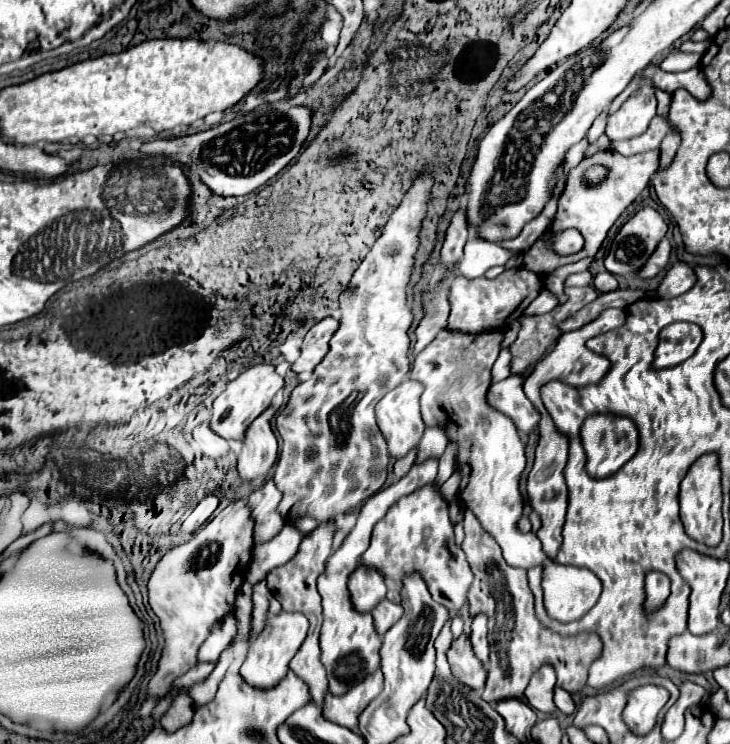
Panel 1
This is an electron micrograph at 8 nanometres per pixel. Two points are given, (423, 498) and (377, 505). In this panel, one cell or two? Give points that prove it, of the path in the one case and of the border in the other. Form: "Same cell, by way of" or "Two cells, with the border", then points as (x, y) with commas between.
Two cells, with the border (370, 544), (374, 527), (386, 516), (388, 509), (395, 502), (423, 486), (434, 483)

